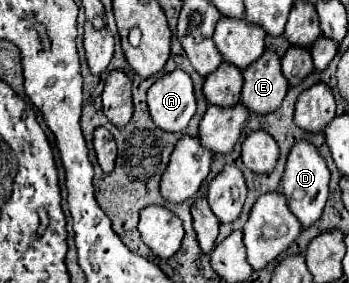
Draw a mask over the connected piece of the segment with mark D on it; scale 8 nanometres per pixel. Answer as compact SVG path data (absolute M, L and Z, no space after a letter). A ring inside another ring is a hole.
M299 141L297 145L293 145L293 149L287 157L287 167L285 167L285 175L281 181L281 191L287 199L291 213L295 213L295 217L301 221L303 229L307 229L309 225L313 225L321 219L321 213L325 209L325 201L329 197L329 169L327 169L325 161L321 159L319 151L313 145L309 145L307 141Z

